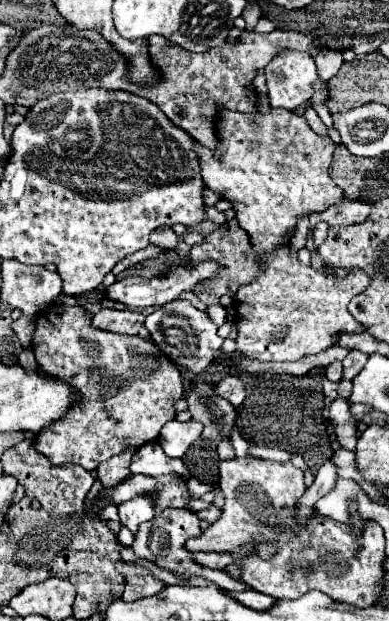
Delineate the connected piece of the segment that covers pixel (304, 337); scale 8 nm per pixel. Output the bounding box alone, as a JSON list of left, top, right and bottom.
[194,109,372,361]

